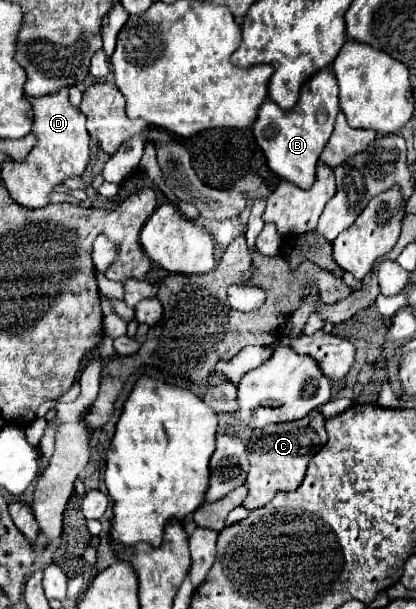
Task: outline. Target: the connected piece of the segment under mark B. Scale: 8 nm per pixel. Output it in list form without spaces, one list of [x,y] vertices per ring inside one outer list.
[[[330,66],[322,68],[302,84],[300,100],[294,108],[282,110],[276,102],[266,100],[258,110],[258,118],[252,124],[252,130],[258,146],[264,150],[268,166],[298,188],[310,188],[314,182],[318,158],[334,130],[338,112],[338,82]]]

